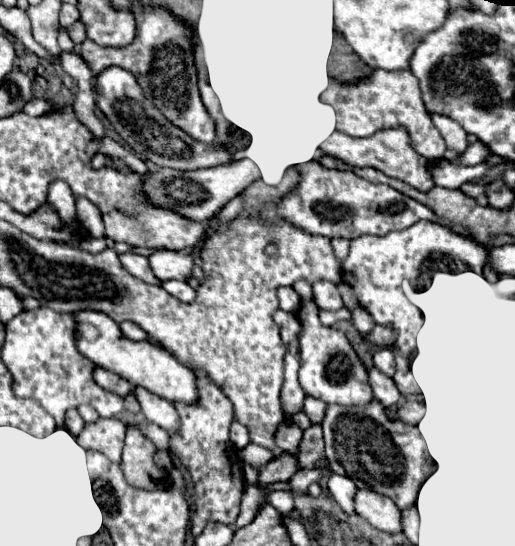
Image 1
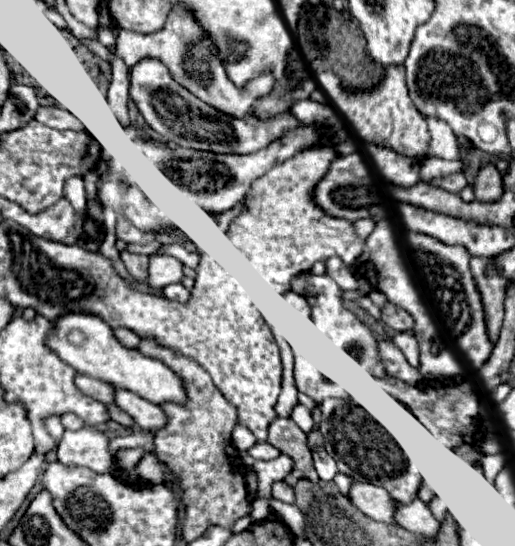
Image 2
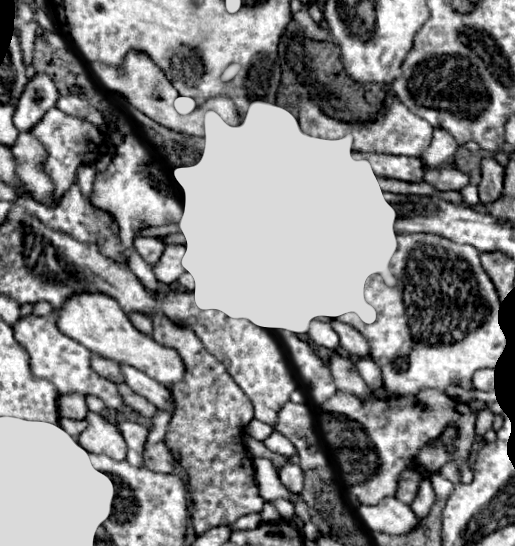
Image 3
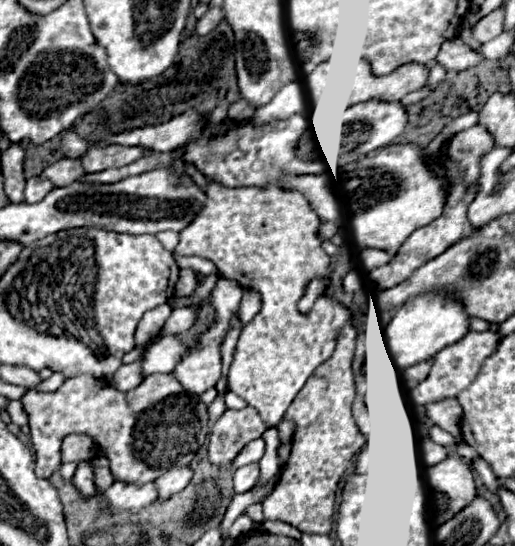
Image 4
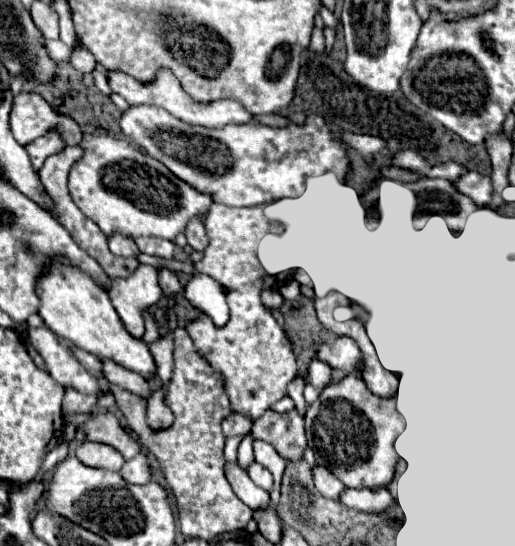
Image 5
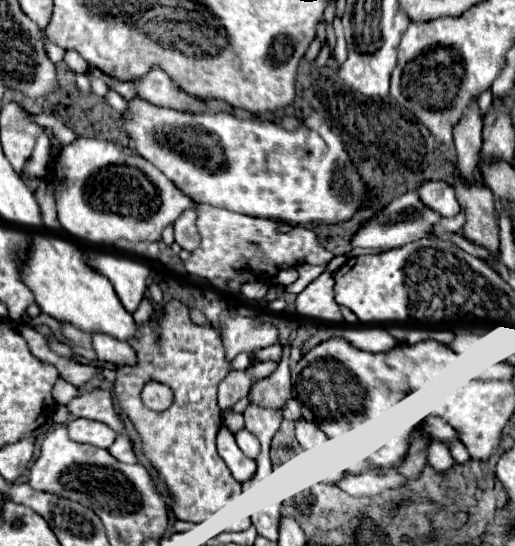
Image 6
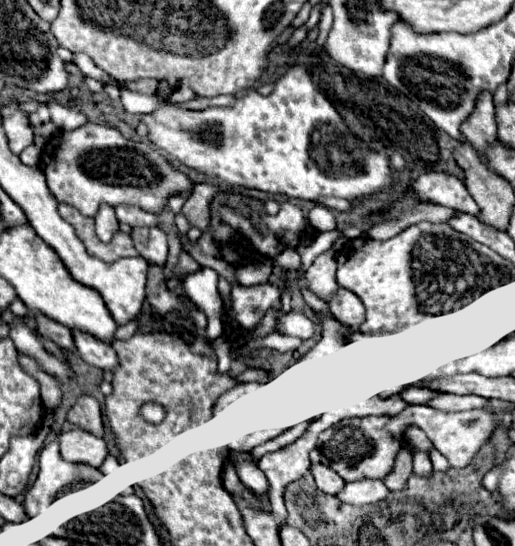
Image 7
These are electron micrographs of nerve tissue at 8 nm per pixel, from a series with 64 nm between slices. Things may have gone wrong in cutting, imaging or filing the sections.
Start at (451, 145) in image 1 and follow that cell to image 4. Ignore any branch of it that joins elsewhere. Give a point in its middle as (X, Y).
(73, 147)

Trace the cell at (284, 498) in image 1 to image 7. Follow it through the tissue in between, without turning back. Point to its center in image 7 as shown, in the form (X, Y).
(249, 473)

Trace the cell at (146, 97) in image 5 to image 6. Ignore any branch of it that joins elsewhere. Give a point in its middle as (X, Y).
(156, 87)

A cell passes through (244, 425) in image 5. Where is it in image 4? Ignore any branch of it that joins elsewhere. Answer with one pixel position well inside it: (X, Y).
(285, 428)

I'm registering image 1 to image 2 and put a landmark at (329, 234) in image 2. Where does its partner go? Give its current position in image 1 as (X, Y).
(315, 249)

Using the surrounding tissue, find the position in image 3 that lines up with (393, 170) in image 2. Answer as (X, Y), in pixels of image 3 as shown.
(399, 169)

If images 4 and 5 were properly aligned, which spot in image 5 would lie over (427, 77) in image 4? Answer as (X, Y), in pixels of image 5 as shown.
(101, 74)

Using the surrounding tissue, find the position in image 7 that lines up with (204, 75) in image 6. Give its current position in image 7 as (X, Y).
(206, 74)

